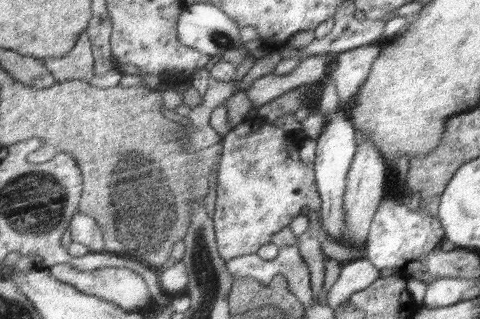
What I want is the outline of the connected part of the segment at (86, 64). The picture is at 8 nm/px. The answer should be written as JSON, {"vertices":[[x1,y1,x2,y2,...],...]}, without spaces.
{"vertices":[[87,31,79,37,79,43,75,45,75,49,69,55,43,57,41,61,51,69,51,73,57,77,59,83,65,83,65,81,91,83,91,79,97,75,97,57,93,51,91,35]]}

